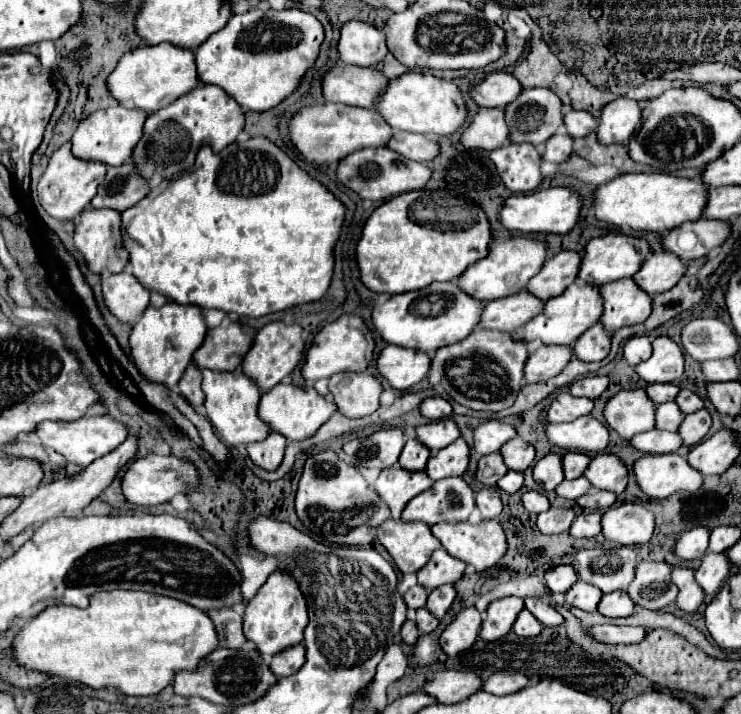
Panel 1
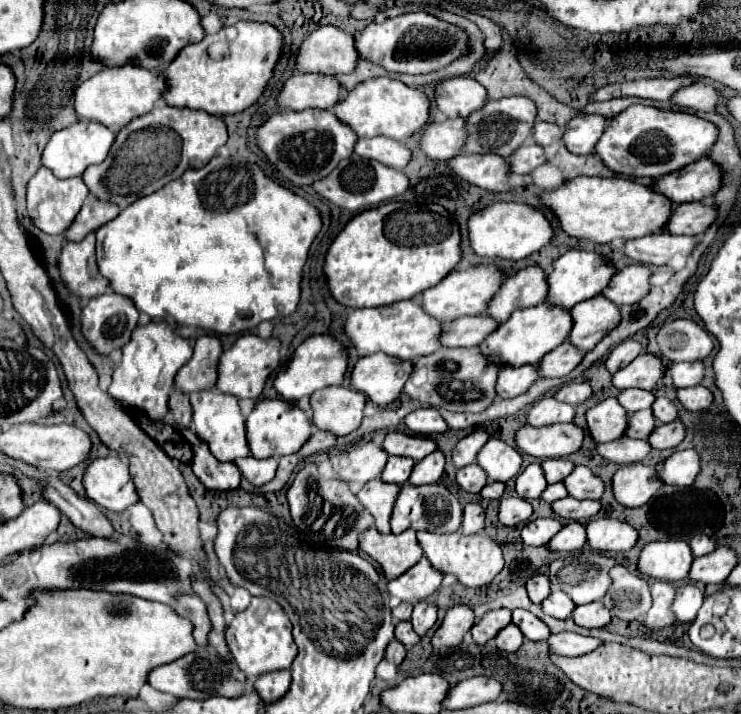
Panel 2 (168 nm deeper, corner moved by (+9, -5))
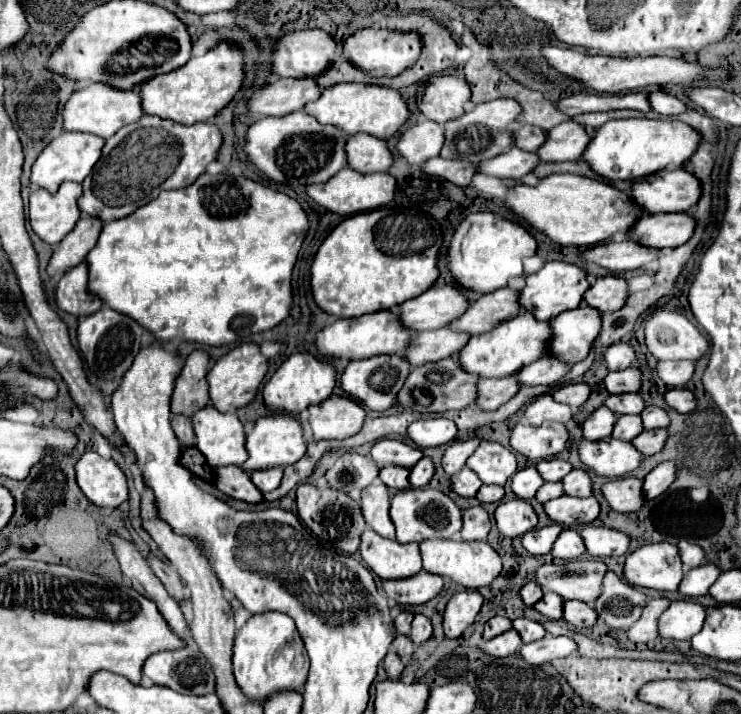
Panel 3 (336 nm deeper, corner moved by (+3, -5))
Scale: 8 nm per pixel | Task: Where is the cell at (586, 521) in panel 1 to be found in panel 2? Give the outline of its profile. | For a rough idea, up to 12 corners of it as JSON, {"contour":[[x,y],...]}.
{"contour":[[580,522],[568,524],[548,542],[552,550],[580,550],[586,538]]}

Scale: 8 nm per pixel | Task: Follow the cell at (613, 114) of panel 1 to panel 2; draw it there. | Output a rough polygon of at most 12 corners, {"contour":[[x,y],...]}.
{"contour":[[578,114],[564,130],[574,154],[592,154],[608,120]]}

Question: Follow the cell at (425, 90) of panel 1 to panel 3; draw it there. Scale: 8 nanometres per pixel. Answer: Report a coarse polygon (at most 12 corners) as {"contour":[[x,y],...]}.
{"contour":[[334,84],[302,110],[388,140],[410,118],[396,90]]}

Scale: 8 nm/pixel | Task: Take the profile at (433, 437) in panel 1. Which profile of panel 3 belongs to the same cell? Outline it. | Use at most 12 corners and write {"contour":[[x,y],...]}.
{"contour":[[386,438],[370,456],[380,468],[412,468],[422,452],[402,440]]}

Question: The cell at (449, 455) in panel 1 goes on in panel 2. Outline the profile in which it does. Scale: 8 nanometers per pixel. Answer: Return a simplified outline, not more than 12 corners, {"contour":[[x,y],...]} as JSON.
{"contour":[[442,450],[414,464],[412,486],[434,484],[446,466]]}

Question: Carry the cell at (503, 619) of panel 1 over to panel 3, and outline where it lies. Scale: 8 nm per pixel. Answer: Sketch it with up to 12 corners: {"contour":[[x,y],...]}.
{"contour":[[494,616],[484,624],[484,640],[510,628],[508,618]]}

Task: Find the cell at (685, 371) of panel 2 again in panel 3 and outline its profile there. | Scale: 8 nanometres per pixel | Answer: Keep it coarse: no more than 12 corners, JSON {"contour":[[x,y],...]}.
{"contour":[[658,362],[656,374],[670,388],[692,378],[694,362]]}

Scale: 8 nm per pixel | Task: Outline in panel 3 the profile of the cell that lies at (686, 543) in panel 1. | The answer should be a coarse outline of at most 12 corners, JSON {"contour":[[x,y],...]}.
{"contour":[[674,544],[626,556],[632,586],[672,592],[682,578]]}

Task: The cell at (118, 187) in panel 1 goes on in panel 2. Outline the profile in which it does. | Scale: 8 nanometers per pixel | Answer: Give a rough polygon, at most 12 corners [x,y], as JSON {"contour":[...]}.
{"contour":[[88,198],[68,228],[82,240],[120,214],[120,206]]}

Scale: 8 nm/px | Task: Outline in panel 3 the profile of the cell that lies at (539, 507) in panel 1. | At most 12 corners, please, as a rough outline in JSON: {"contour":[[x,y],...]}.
{"contour":[[520,498],[498,504],[498,530],[510,538],[534,530],[534,508]]}

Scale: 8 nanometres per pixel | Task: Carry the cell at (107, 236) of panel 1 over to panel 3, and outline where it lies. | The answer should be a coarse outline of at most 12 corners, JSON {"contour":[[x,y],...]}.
{"contour":[[88,266],[68,270],[56,306],[76,318],[102,308],[86,290]]}

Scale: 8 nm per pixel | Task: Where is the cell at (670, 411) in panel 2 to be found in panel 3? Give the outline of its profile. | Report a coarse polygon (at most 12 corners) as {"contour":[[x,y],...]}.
{"contour":[[646,406],[640,412],[644,430],[668,428],[662,408]]}

